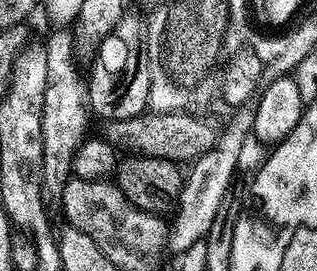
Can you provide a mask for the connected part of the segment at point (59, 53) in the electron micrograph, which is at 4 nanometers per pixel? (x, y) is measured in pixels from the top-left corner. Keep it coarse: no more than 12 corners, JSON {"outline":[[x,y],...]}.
{"outline":[[67,26],[45,43],[43,191],[58,197],[86,139],[87,80]]}

